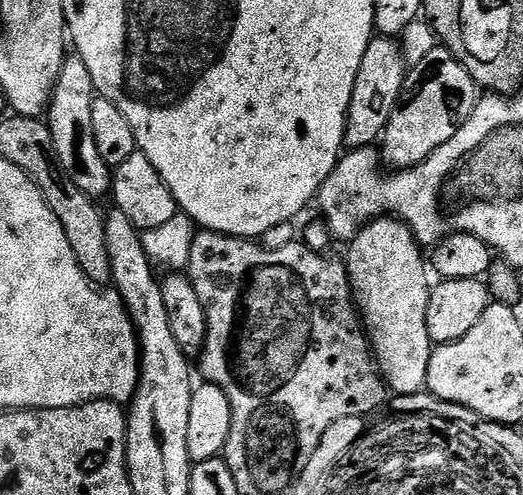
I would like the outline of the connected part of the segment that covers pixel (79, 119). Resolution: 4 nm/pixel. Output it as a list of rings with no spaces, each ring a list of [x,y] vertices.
[[[75,54],[69,55],[56,79],[52,99],[46,105],[46,123],[50,138],[54,138],[54,150],[58,154],[62,170],[70,174],[70,182],[74,182],[74,186],[78,186],[78,190],[88,196],[101,198],[100,196],[107,197],[112,191],[113,169],[102,162],[102,153],[94,138],[92,101],[96,95],[97,90],[90,78],[90,70],[86,70],[86,62],[82,62]]]

